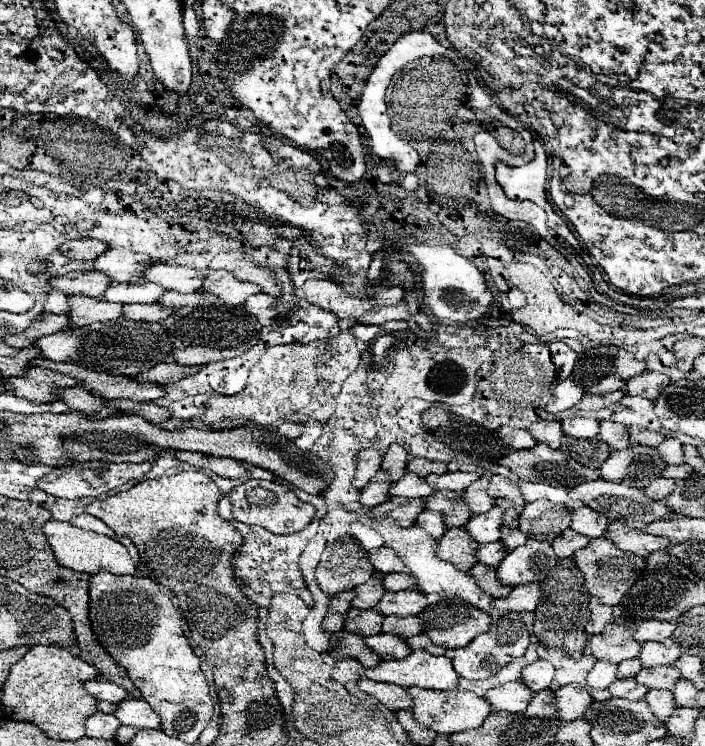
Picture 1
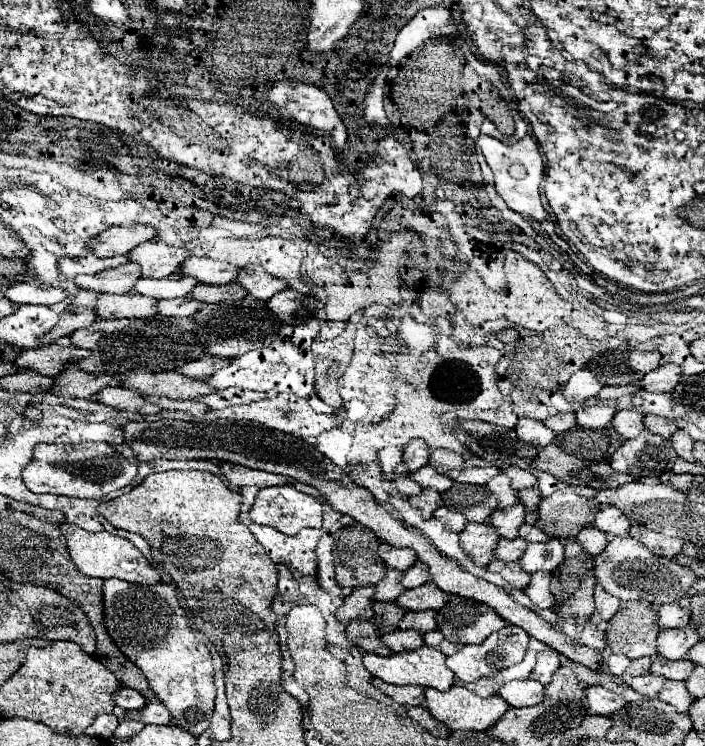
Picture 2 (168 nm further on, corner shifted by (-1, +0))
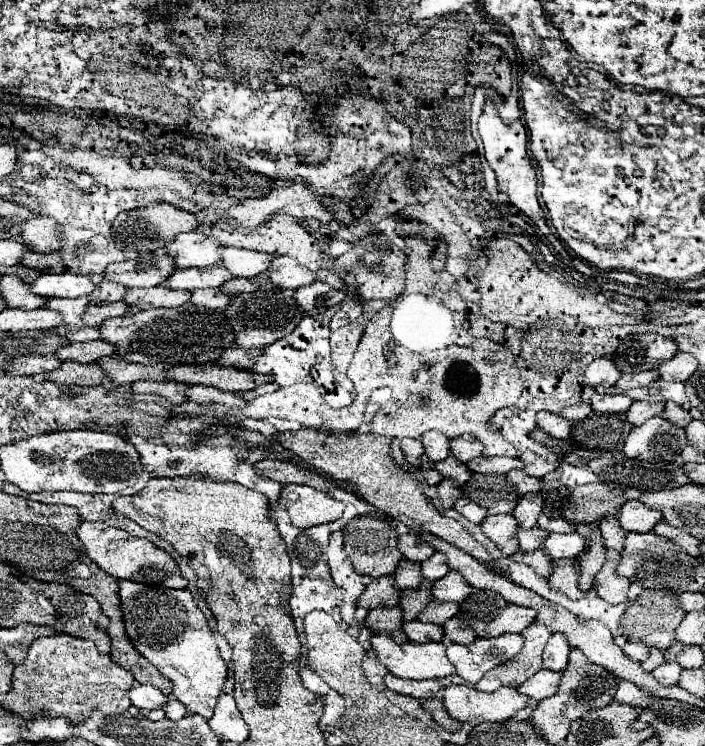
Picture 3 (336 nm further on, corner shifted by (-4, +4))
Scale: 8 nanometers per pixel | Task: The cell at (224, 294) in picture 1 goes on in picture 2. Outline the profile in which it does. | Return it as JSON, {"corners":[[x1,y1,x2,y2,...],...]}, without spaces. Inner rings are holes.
{"corners":[[251,265,239,271,239,277,235,277,235,283,243,285,243,289,253,295,255,299,269,299,275,293,287,289,287,281,271,277,269,273,263,271,263,267,259,265]]}

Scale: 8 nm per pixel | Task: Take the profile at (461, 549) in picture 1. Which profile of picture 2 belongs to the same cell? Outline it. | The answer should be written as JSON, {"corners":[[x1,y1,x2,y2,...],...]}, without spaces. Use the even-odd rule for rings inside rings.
{"corners":[[467,523,465,529,459,533,461,549,475,559,477,565,487,565,495,559,493,549,499,541,495,529,489,523]]}

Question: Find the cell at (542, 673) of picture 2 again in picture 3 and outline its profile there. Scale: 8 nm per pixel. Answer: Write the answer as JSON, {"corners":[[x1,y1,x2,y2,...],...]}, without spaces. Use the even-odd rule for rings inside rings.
{"corners":[[554,633,546,647,544,647,544,667,552,671,564,671,568,665,568,655,570,655,570,645,562,633]]}

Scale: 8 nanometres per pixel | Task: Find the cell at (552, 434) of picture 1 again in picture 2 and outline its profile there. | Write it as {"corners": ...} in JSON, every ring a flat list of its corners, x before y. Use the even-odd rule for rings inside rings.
{"corners":[[559,413,559,415,553,415,549,419,543,421,543,425,547,425,553,433,565,433,569,429,575,427,575,415,573,413]]}

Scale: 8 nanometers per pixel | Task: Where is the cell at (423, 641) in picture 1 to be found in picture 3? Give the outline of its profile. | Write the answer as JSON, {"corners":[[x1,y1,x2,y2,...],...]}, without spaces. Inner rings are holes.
{"corners":[[452,617,450,621,444,623,444,637,446,637,446,641,462,643,462,645,470,645,476,641,474,631,464,621,460,621,456,617]]}

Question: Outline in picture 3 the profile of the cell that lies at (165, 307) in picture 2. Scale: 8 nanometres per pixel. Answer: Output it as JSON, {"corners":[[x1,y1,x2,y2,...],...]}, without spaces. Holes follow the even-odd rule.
{"corners":[[196,289,196,291,192,291,190,301,200,307,220,309,220,307,226,307,232,299,234,299,234,295,226,295,220,289]]}

